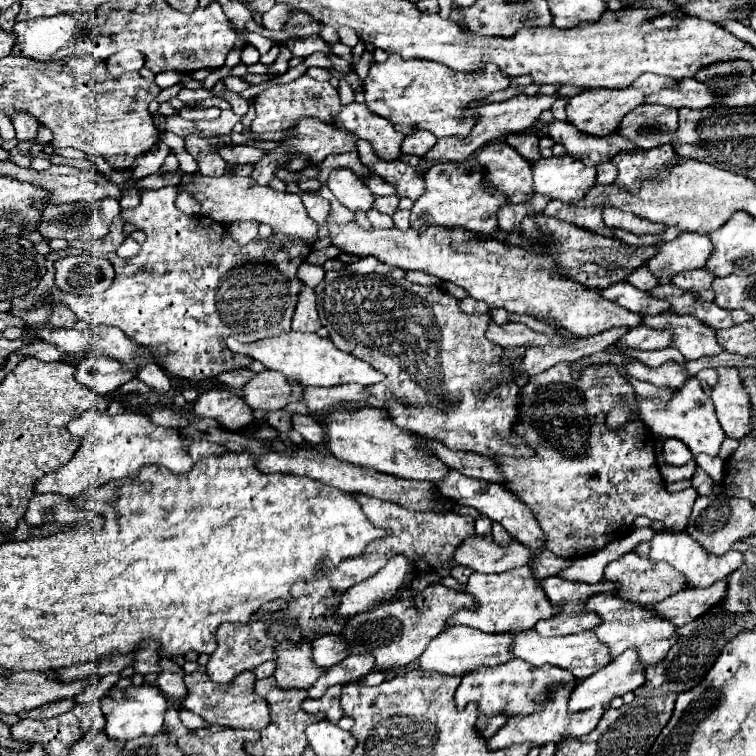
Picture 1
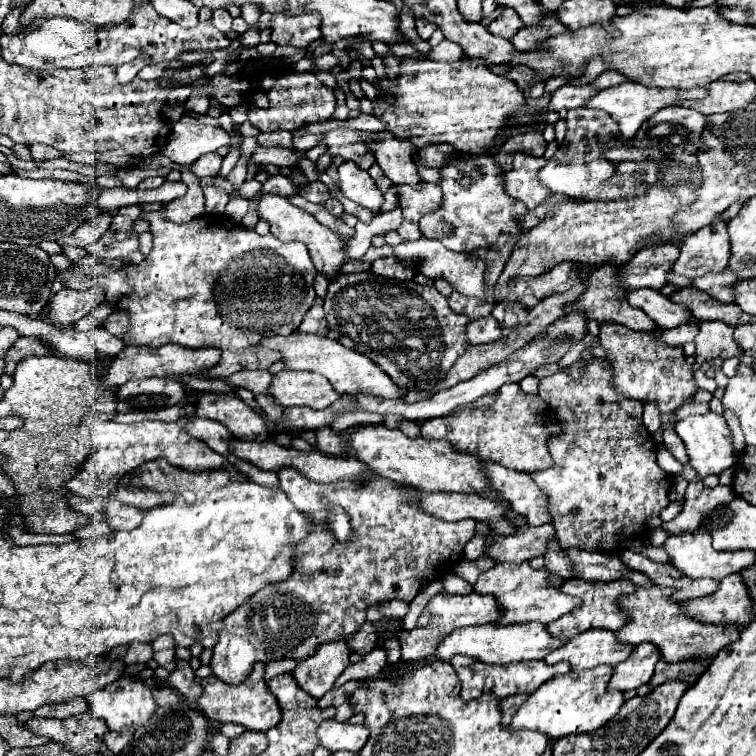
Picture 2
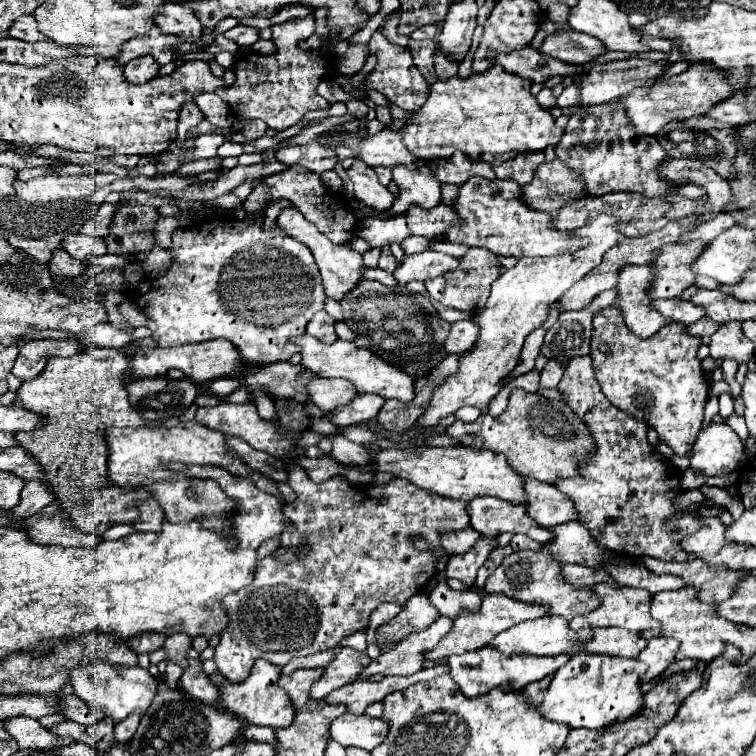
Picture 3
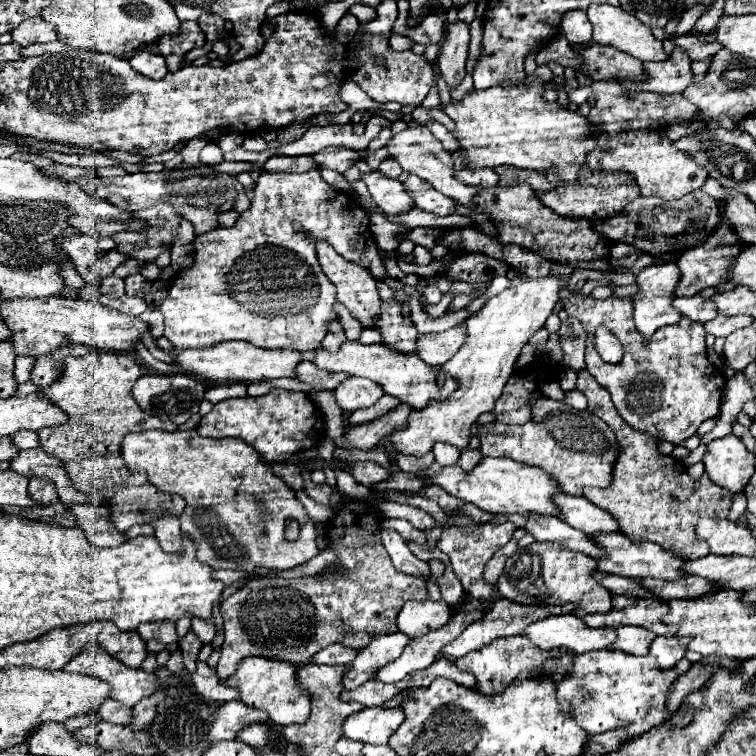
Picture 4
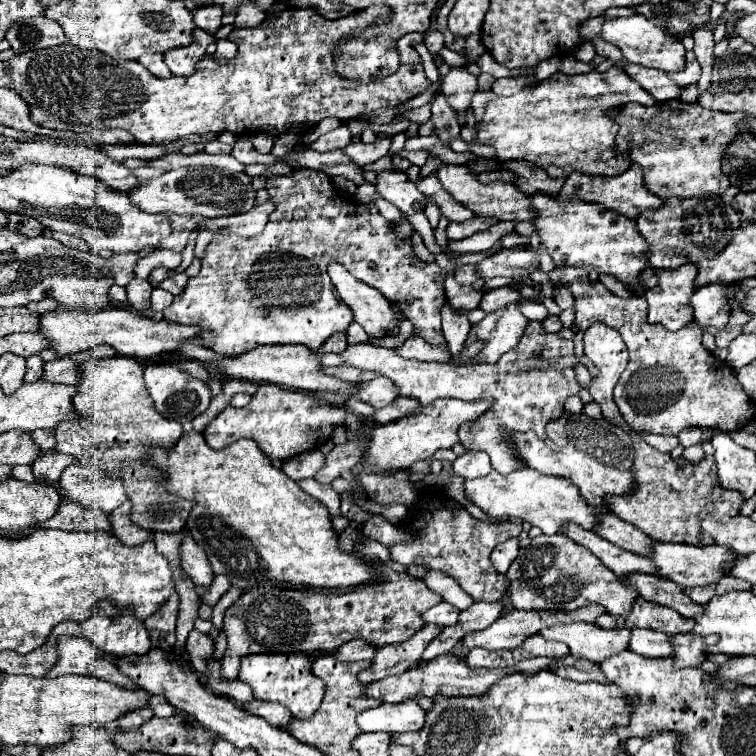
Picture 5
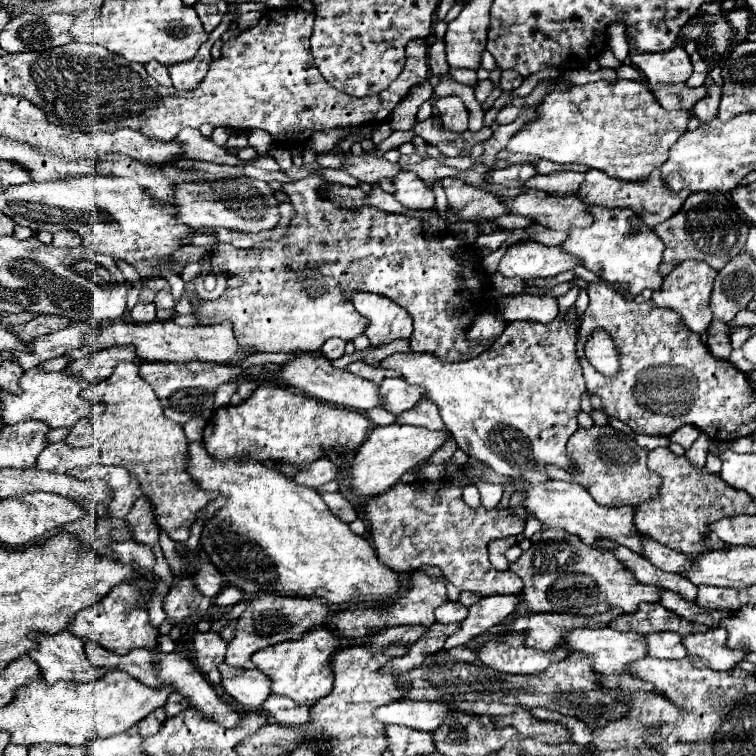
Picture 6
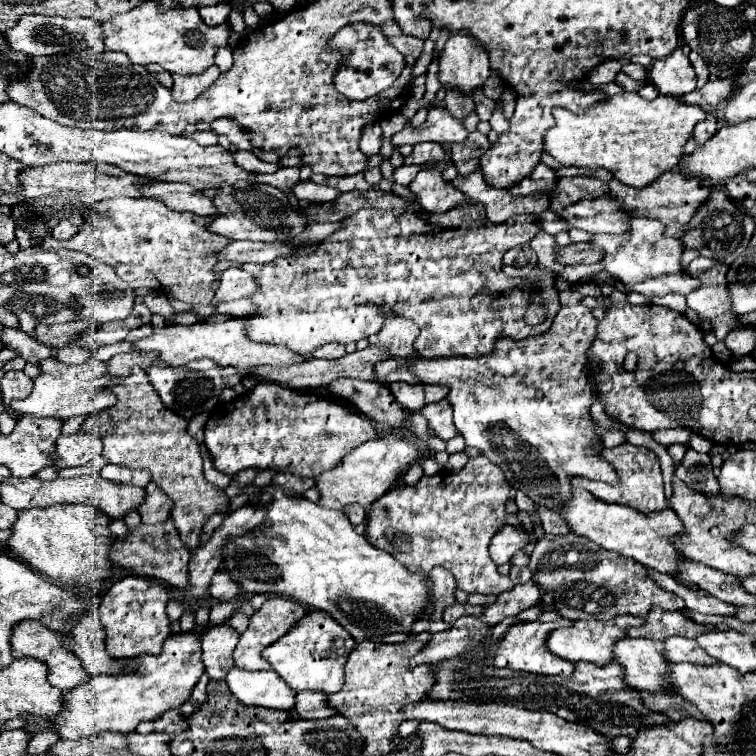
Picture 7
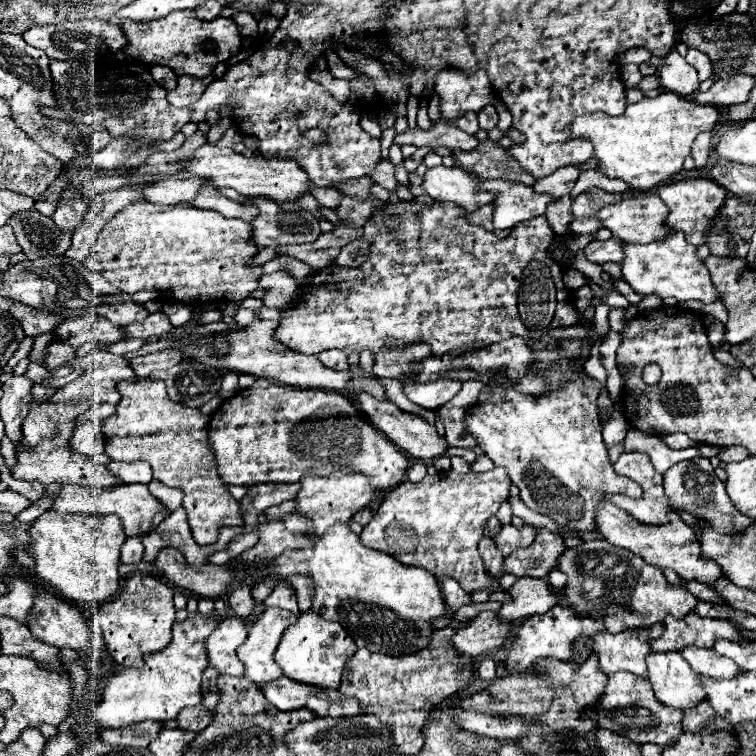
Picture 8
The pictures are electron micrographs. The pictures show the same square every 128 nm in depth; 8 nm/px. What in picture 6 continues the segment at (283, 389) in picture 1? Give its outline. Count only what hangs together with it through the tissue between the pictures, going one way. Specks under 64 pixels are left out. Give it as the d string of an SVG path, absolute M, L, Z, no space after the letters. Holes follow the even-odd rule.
M384 378L380 384L380 400L384 408L392 414L400 414L416 404L416 400L424 398L424 392L420 388L404 382L402 378Z

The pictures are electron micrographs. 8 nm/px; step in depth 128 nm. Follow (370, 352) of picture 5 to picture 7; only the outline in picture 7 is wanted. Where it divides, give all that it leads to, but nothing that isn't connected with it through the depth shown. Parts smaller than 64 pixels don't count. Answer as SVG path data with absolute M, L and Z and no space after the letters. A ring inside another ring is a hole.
M584 304L560 306L550 330L526 338L526 346L524 340L514 342L502 338L498 340L496 350L488 356L408 356L406 362L408 370L416 374L422 384L440 384L448 388L446 400L454 410L454 426L458 434L466 440L466 446L480 450L488 460L502 466L506 480L512 488L522 490L534 502L544 506L548 504L548 500L564 500L564 496L568 496L572 476L618 484L614 468L606 460L600 460L596 456L596 448L600 448L600 438L592 430L594 422L590 418L590 406L594 400L592 384L588 384L588 368L584 356L592 336L596 336L596 318L592 316L590 308L586 308Z

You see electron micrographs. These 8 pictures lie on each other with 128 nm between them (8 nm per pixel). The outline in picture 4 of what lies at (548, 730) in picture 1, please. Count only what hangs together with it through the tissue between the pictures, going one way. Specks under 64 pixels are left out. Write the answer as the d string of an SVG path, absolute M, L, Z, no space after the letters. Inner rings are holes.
M592 650L574 656L570 670L558 684L558 704L568 710L588 734L632 726L632 736L638 736L670 720L670 716L666 716L666 692L676 678L678 674L674 670L660 672L652 656Z

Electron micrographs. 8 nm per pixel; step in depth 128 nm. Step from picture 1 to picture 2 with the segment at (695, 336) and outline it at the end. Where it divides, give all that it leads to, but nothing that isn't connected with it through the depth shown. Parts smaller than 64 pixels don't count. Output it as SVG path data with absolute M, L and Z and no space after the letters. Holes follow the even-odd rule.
M690 318L688 324L698 324L698 336L694 338L696 352L694 358L698 364L704 364L706 358L732 358L732 356L742 356L740 346L732 340L732 330L728 324L720 322L708 322L708 320L698 320Z

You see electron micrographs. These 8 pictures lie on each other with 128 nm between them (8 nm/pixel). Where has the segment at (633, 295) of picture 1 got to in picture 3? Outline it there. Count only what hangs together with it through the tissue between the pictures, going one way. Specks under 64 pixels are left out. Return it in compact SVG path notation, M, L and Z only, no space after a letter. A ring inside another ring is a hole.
M670 298L670 300L652 300L652 308L656 312L660 312L662 316L670 318L672 322L680 322L684 326L700 320L704 316L704 308L692 304L692 302L684 302L680 298Z

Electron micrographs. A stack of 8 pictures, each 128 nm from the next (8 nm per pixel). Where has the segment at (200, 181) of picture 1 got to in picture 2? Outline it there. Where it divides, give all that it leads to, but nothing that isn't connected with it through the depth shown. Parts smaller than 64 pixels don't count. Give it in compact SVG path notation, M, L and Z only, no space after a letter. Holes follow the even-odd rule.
M260 194L258 200L256 200L256 206L258 206L258 218L266 220L270 224L272 234L276 234L282 242L292 242L292 240L304 242L308 246L308 250L310 250L310 258L312 258L316 270L322 272L328 278L338 276L338 270L340 270L342 262L346 260L346 256L344 256L344 252L340 252L342 246L344 246L342 240L330 228L322 226L312 214L304 212L302 208L290 204L290 200L284 198L284 196Z

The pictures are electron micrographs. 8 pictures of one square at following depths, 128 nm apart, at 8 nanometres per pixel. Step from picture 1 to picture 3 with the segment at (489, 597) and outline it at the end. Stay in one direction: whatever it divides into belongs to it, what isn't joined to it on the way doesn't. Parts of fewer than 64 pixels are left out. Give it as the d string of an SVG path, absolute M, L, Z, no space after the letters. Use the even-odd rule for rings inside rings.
M514 552L510 554L496 570L494 574L486 580L484 590L490 592L502 592L514 600L528 602L528 604L540 604L548 606L548 616L562 616L566 620L572 620L576 616L588 614L592 608L596 608L600 602L592 592L588 590L578 590L572 584L564 582L560 576L560 562L554 562L548 552Z

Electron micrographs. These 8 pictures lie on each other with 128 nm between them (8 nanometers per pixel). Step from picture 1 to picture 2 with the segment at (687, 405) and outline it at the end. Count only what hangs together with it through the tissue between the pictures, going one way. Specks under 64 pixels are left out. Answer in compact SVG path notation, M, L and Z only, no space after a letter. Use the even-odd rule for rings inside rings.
M706 412L702 416L688 416L688 418L680 420L680 422L676 422L676 434L686 444L690 464L694 466L694 470L700 476L720 474L722 470L726 470L726 468L730 468L734 464L732 440L730 440L732 436L730 436L730 430L728 430L728 424L726 424L724 416L720 416L716 412Z

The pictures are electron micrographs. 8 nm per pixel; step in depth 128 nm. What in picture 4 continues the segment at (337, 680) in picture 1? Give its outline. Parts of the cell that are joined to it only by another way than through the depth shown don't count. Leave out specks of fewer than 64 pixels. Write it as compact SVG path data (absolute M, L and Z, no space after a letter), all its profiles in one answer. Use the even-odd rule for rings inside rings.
M456 612L448 624L444 624L438 630L428 632L428 636L422 636L420 640L410 640L410 644L404 648L400 658L392 660L390 664L380 668L380 680L382 682L398 682L410 672L428 668L436 656L440 654L440 648L448 642L452 642L460 632L470 624L480 620L480 612Z

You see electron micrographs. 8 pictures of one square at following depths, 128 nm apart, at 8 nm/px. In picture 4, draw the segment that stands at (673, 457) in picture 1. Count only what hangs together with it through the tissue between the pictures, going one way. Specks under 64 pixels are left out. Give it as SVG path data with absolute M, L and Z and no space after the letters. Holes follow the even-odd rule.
M564 290L562 300L566 312L582 320L588 330L585 349L588 372L610 392L618 414L632 428L648 432L658 440L680 444L696 434L704 420L718 416L726 380L724 374L706 360L706 332L700 322L682 318L678 324L662 326L654 336L644 338L634 328L630 298L594 300L588 296L584 300ZM598 326L606 326L622 342L624 358L618 364L608 364L598 356L594 348L594 332Z

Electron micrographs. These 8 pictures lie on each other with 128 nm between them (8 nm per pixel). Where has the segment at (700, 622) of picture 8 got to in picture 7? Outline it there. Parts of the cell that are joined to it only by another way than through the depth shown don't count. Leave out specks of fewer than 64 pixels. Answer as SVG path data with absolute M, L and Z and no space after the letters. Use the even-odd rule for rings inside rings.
M654 607L646 616L646 624L638 628L628 628L628 636L652 636L658 640L664 640L664 636L686 636L696 638L698 634L704 634L706 630L716 630L712 626L692 624L692 620L684 620L682 612L668 612L659 607Z

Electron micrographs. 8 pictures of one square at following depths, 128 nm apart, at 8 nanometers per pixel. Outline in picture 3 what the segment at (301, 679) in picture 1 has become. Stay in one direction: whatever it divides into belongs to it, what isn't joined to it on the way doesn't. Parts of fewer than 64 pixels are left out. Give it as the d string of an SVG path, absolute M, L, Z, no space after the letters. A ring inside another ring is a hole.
M340 648L334 656L334 660L330 664L326 664L322 668L322 676L312 684L312 698L314 700L322 700L324 696L328 696L332 690L354 682L356 672L360 672L360 668L368 666L370 658L366 652L354 652L352 648Z

